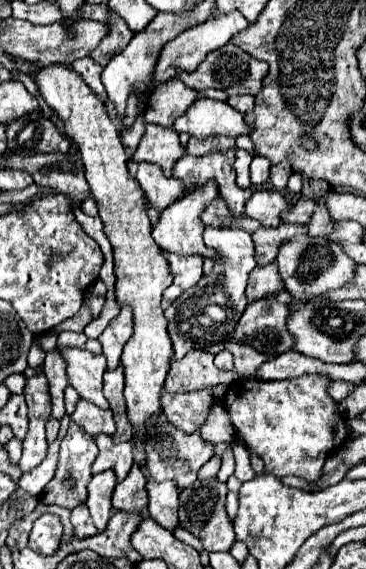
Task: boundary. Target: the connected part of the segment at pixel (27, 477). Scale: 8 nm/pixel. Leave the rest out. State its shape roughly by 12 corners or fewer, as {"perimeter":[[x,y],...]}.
{"perimeter":[[60,419],[60,435],[50,443],[40,465],[18,479],[18,487],[40,495],[52,479],[62,433],[70,419]]}

